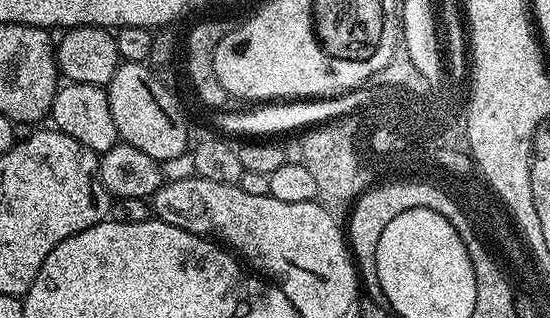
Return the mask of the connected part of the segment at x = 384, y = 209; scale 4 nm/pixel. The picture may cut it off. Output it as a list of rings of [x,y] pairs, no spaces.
[[[383,183],[373,186],[355,199],[351,207],[353,209],[351,211],[351,231],[349,227],[349,250],[357,264],[362,286],[365,288],[366,294],[374,300],[383,299],[381,281],[375,279],[377,241],[381,241],[381,233],[385,233],[385,225],[389,225],[389,221],[393,221],[393,217],[397,217],[397,213],[405,213],[414,207],[432,207],[437,213],[447,211],[447,215],[451,215],[451,219],[455,219],[453,229],[457,229],[469,255],[483,255],[483,251],[479,251],[479,243],[475,243],[475,235],[471,235],[471,231],[467,231],[467,223],[463,223],[463,219],[459,219],[459,211],[455,211],[455,207],[451,207],[448,198],[444,198],[439,191],[432,190],[432,188],[402,188]]]

